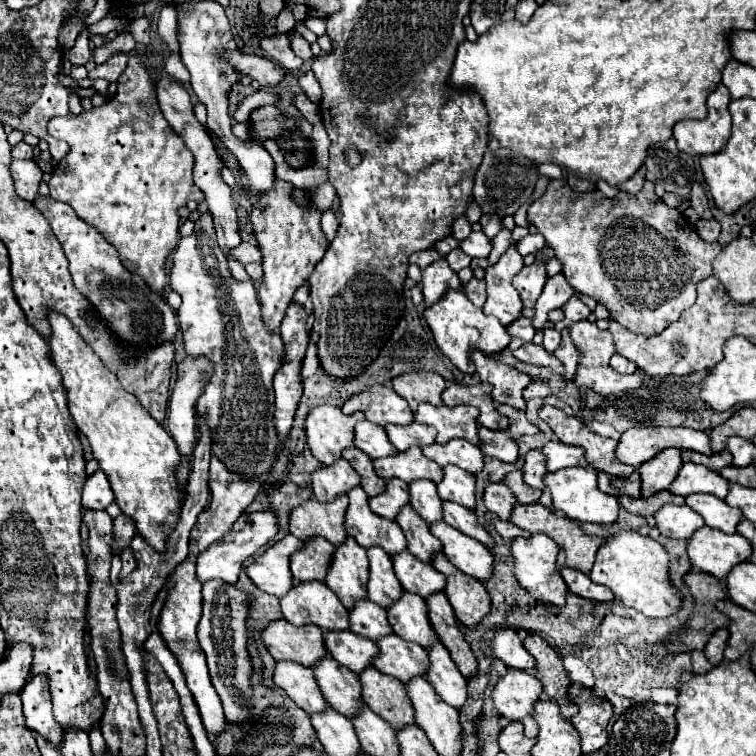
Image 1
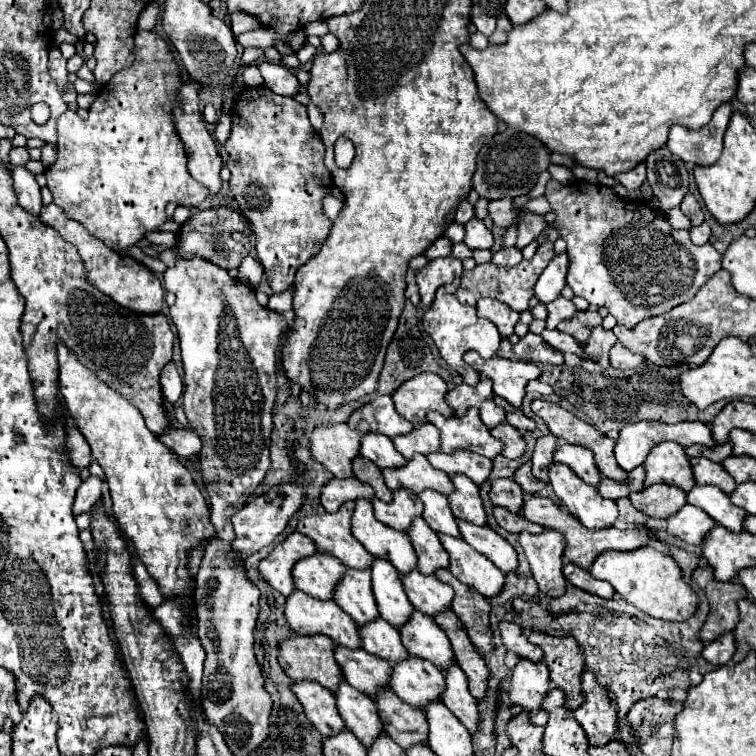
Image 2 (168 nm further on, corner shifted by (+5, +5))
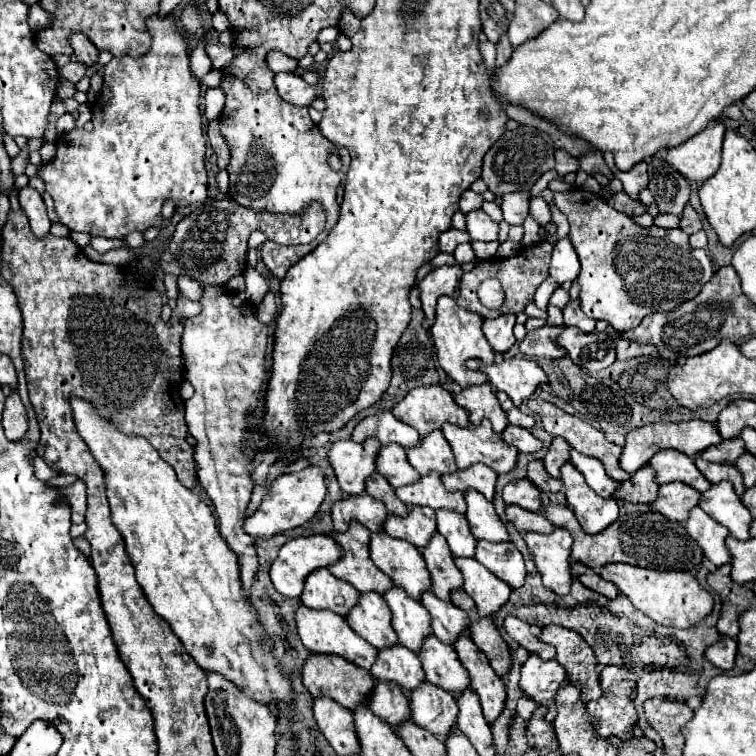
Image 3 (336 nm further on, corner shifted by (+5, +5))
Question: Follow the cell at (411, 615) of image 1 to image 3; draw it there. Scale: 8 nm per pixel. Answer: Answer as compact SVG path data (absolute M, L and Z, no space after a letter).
M427 635L423 639L417 655L421 659L425 677L437 687L443 687L451 693L461 693L465 687L469 687L467 669L459 663L455 649L439 641L435 635Z

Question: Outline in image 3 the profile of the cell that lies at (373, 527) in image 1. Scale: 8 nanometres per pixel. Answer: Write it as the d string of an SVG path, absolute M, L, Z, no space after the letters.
M385 531L371 533L369 553L373 563L387 573L395 583L401 583L413 597L421 597L421 591L431 589L427 565L417 547L403 539L389 537Z

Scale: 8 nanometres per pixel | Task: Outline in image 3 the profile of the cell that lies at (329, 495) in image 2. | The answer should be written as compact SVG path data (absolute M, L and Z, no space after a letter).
M361 493L361 495L341 497L339 501L335 501L331 515L335 531L345 531L349 519L361 521L365 527L369 527L369 531L377 531L381 529L381 519L385 519L387 511L381 501L371 499L367 493Z

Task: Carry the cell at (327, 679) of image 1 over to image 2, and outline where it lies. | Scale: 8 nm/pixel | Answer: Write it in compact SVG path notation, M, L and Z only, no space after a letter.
M341 681L335 699L339 715L343 717L347 729L353 731L353 735L357 735L357 739L369 749L369 743L373 743L377 735L385 733L377 715L375 701L353 689L347 681Z

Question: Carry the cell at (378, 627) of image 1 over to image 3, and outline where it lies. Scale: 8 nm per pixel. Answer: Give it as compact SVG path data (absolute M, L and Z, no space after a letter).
M401 643L379 649L377 661L371 667L371 675L377 679L395 681L407 691L411 691L413 687L417 687L417 683L421 683L421 679L425 679L417 655Z

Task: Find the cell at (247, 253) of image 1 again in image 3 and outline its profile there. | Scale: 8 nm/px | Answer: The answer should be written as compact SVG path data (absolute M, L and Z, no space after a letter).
M233 199L207 201L207 207L191 211L183 217L173 233L171 245L161 253L161 269L165 273L185 273L203 283L225 285L233 275L241 275L245 271L245 253L247 239L251 231L260 230L267 239L281 245L297 245L311 243L325 227L325 213L317 203L309 207L305 215L269 215L265 211L249 211L235 203Z

